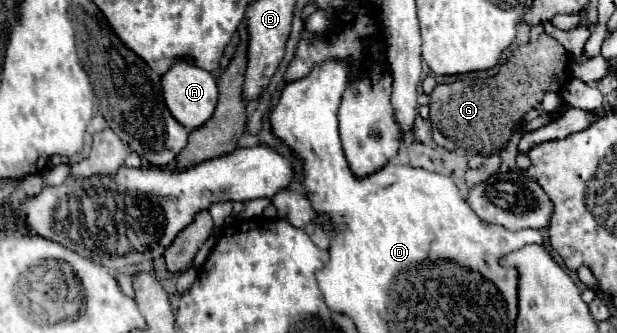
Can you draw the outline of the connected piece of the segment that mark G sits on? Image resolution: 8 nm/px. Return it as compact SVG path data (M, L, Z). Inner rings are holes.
M541 34L537 40L531 40L509 56L509 60L499 68L499 72L491 78L479 80L479 82L463 82L457 80L453 84L437 84L435 90L431 92L431 124L439 128L439 132L447 138L451 138L459 148L463 148L469 154L481 154L489 156L499 152L501 148L507 146L507 142L513 136L515 126L523 120L523 116L537 108L545 96L547 90L561 90L563 84L567 82L567 50L549 34Z

